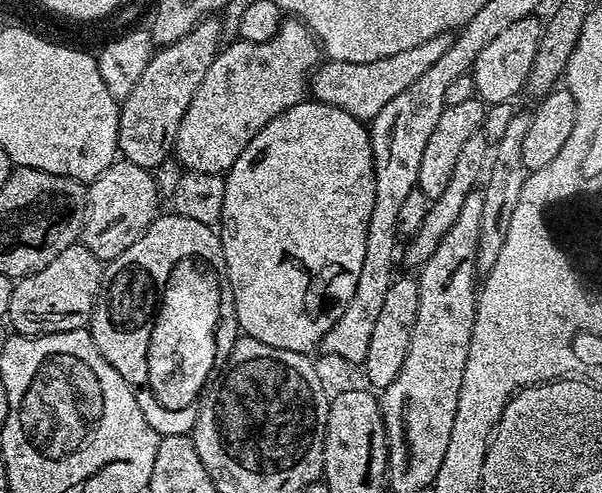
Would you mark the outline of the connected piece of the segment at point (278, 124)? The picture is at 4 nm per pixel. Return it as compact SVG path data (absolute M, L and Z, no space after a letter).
M303 100L288 108L280 116L276 116L236 156L236 164L226 171L226 187L224 188L224 208L220 223L222 239L222 255L224 256L226 279L230 281L230 290L234 294L234 307L238 317L238 329L247 338L255 338L272 348L284 348L297 354L310 352L314 345L321 343L326 333L340 320L340 312L352 300L352 292L356 292L356 280L360 280L360 268L364 264L364 244L368 236L368 220L372 216L372 200L376 200L376 184L374 183L374 157L370 143L369 129L363 119L352 116L335 106L323 102Z

